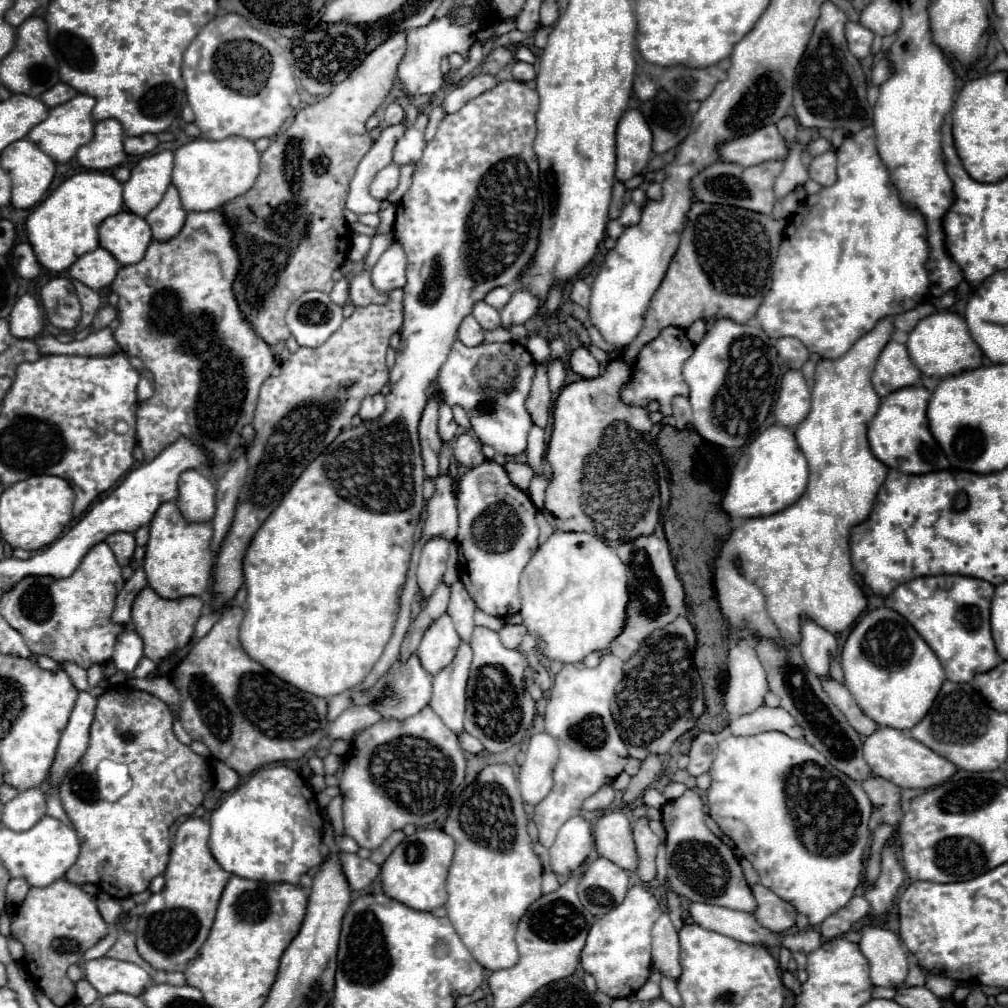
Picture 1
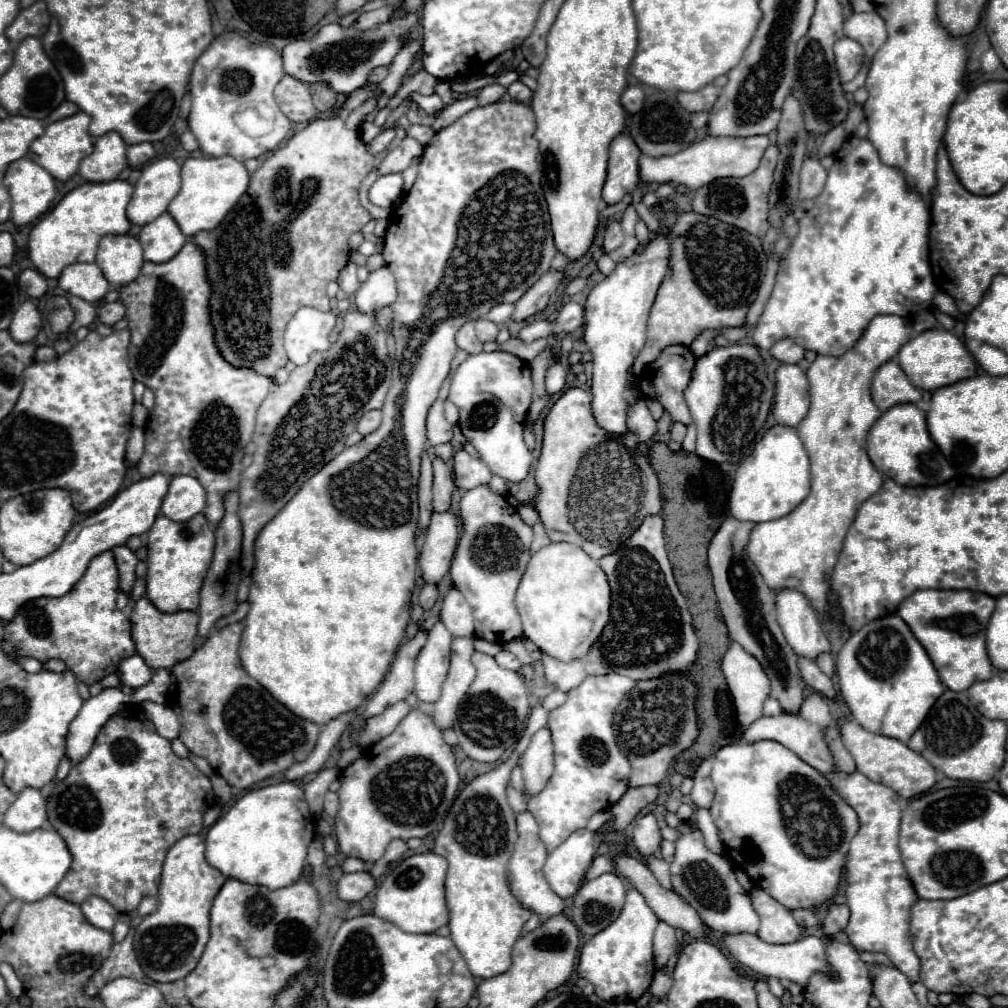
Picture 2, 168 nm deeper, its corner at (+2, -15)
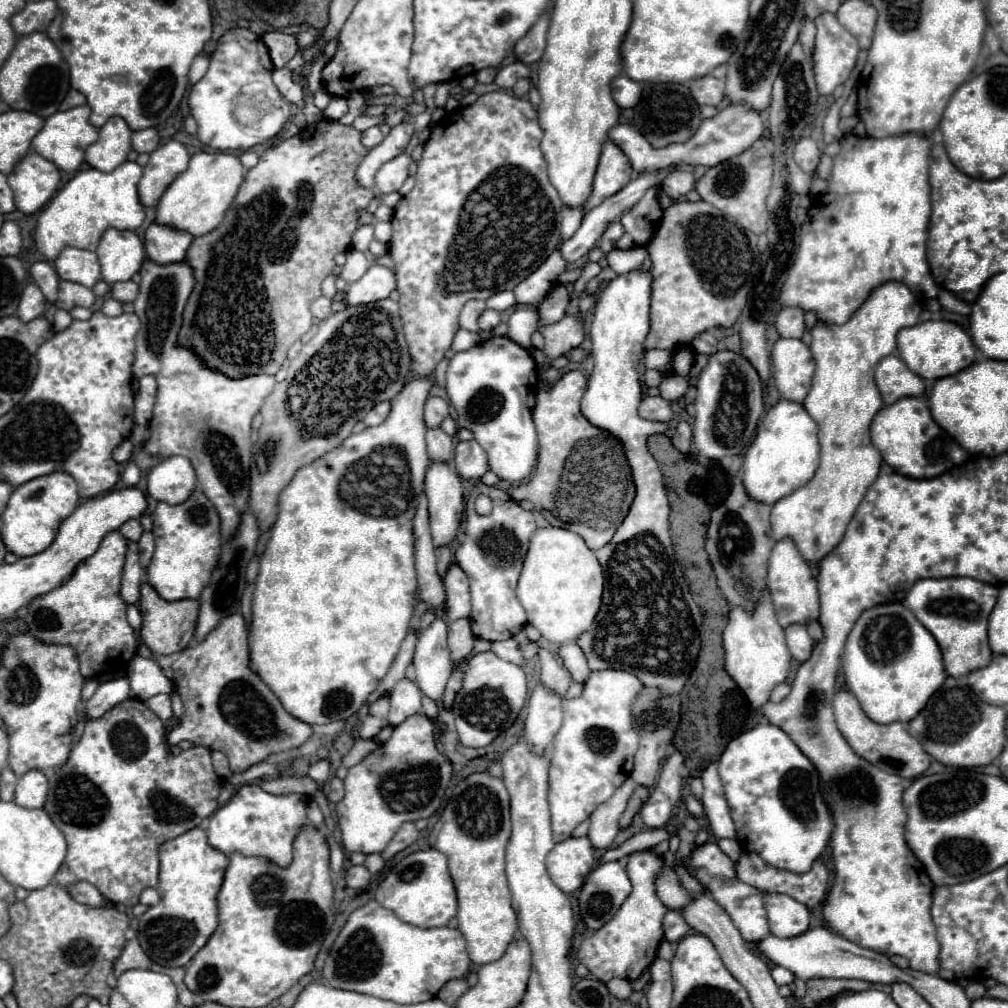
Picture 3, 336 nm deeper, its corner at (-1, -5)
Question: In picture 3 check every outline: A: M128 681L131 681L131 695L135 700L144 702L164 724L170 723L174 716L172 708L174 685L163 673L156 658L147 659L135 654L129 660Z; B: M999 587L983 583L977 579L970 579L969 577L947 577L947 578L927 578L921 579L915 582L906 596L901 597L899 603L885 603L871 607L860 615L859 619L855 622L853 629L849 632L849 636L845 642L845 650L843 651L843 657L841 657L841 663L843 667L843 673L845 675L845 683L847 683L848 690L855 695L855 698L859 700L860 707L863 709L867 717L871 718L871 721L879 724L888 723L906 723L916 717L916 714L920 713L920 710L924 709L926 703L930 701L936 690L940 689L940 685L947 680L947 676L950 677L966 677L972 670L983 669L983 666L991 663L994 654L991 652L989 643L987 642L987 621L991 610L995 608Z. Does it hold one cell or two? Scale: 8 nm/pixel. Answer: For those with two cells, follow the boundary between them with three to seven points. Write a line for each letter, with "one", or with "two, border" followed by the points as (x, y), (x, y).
A: two, border (171, 696), (168, 693), (158, 692), (147, 698), (144, 702)
B: two, border (901, 601), (934, 638), (940, 650), (944, 670), (948, 675)

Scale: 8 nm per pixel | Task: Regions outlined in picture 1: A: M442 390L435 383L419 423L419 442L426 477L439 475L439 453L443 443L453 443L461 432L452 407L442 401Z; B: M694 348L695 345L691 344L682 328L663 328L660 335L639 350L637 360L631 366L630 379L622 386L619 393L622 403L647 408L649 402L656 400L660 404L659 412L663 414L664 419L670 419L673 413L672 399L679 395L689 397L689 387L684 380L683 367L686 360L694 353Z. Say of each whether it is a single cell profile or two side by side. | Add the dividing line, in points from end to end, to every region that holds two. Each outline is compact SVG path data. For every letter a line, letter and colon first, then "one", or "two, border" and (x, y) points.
A: two, border (442, 402), (438, 409), (437, 433), (443, 442)
B: one

